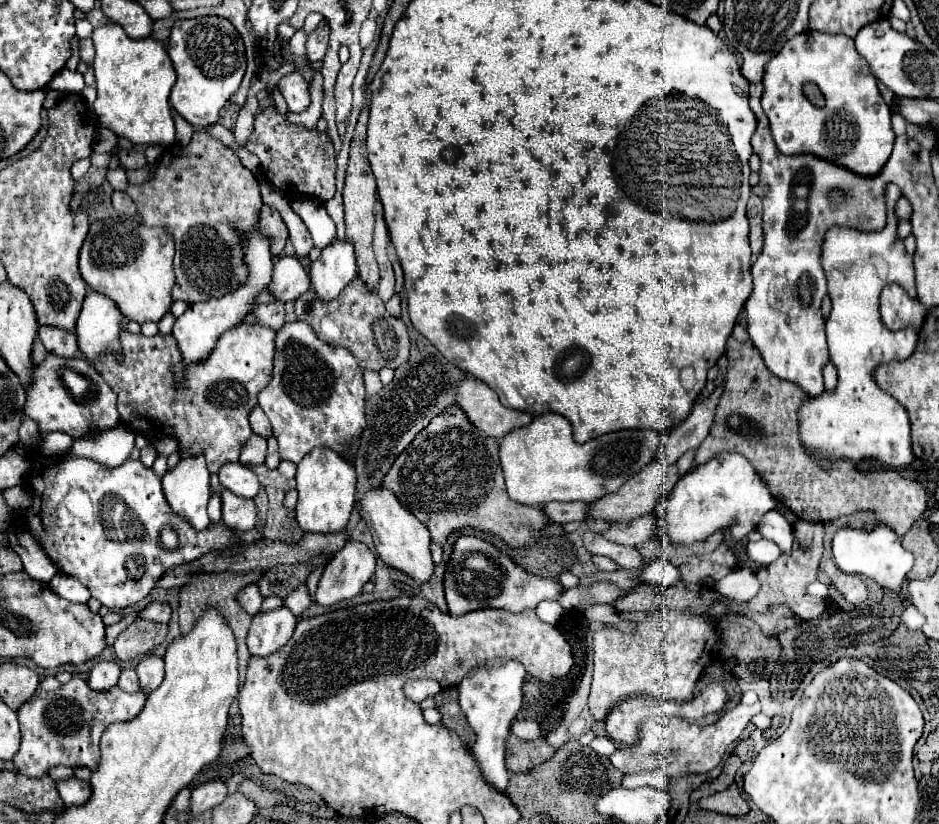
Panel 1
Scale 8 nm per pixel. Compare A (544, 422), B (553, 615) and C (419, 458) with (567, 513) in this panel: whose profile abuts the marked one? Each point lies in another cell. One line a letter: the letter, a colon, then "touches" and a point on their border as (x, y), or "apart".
A: touches (566, 502)
B: apart
C: touches (545, 513)

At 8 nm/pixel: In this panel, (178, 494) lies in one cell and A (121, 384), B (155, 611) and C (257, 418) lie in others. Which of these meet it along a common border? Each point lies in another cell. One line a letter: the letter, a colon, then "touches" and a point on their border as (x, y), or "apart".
A: touches (202, 458)
B: apart
C: apart

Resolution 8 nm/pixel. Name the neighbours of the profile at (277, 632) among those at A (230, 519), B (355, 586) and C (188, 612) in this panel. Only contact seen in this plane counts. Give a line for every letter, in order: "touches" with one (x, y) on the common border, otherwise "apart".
A: apart
B: apart
C: touches (246, 637)

